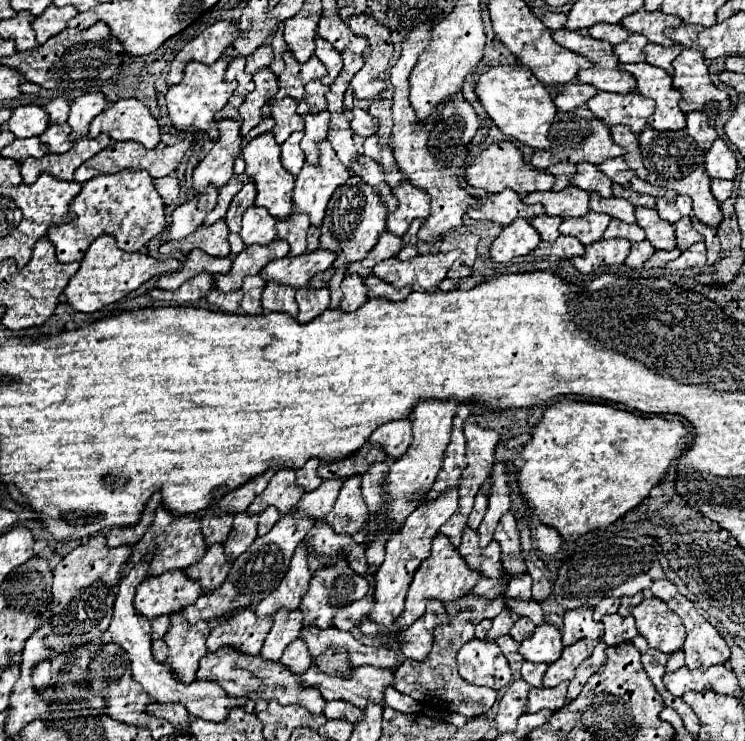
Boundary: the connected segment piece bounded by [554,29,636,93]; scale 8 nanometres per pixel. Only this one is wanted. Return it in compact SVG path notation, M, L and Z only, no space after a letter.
M558 29L554 33L554 39L566 49L580 53L594 63L592 69L578 73L578 79L582 83L594 85L598 91L614 91L614 93L636 91L636 79L628 71L620 69L620 61L610 43L568 29Z

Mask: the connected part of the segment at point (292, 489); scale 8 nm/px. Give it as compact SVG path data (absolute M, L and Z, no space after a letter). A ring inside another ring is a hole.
M278 469L274 477L270 479L268 487L256 495L252 505L248 507L250 513L262 513L264 507L274 505L278 511L286 513L296 507L300 497L304 495L304 489L296 485L296 471L294 469Z

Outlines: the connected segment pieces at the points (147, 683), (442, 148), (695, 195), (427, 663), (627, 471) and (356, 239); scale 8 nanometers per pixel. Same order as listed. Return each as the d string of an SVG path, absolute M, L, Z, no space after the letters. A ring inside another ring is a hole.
M150 551L144 559L140 559L132 567L132 571L120 579L118 595L116 595L116 603L114 603L114 617L112 617L112 623L108 627L108 631L112 633L112 641L128 653L130 665L132 665L132 677L144 687L144 691L152 697L152 701L156 701L156 703L182 703L192 717L202 717L208 721L224 721L228 711L236 705L242 705L244 699L230 697L224 689L220 689L220 685L216 685L212 681L198 681L196 679L192 683L182 683L166 663L156 661L152 655L150 619L144 619L144 615L136 613L136 607L134 607L134 591L140 585L140 581L148 575L152 555L154 555L154 551Z
M424 25L416 27L402 43L402 55L396 61L396 65L390 69L390 81L394 85L394 105L392 105L392 119L394 119L394 127L392 127L392 151L394 151L394 159L402 171L402 175L406 177L408 183L412 183L414 187L424 189L430 195L430 215L424 221L424 225L418 231L418 241L424 243L432 243L436 239L442 239L448 231L462 227L462 217L466 213L466 209L472 205L474 197L460 187L458 179L462 179L462 169L466 169L466 159L468 159L468 145L472 141L472 137L476 135L478 127L480 127L480 119L474 113L472 105L464 99L464 97L452 97L448 101L444 101L432 115L428 121L418 123L414 109L410 107L408 101L408 75L412 71L412 67L418 61L418 55L428 47L430 42L430 27L432 25Z
M646 127L640 133L640 151L644 157L644 165L648 167L648 179L652 185L660 185L666 189L674 189L676 193L686 193L694 201L694 215L700 223L708 227L718 227L722 223L720 203L714 199L710 191L710 177L704 169L704 151L698 149L696 141L686 131L656 131Z
M460 611L456 617L452 617L444 625L436 625L434 629L434 645L430 655L424 661L412 661L406 659L394 669L394 687L400 693L410 695L424 707L442 709L448 713L460 713L464 717L486 713L494 701L496 691L488 687L478 687L468 681L464 681L456 671L456 651L474 637L474 623L470 621L470 611Z
M562 399L554 405L548 407L548 411L544 413L544 417L540 419L540 423L536 425L534 433L532 433L532 441L524 445L522 449L522 459L524 459L524 465L520 469L520 493L532 501L532 509L534 513L538 515L538 519L544 523L544 525L550 525L554 527L564 541L576 541L580 535L588 533L588 531L594 531L594 529L606 529L610 523L614 523L616 519L620 519L626 511L634 509L648 493L652 487L656 487L670 463L674 459L678 459L680 455L686 453L688 445L692 443L694 435L690 431L690 427L686 427L686 423L678 421L678 419L664 419L664 417L658 417L658 415L652 415L652 417L644 417L644 415L636 415L636 413L630 413L630 411L622 411L622 409L616 409L612 405L606 405L606 403L584 403L584 401L574 401L574 399Z
M352 175L348 183L336 189L336 195L332 195L332 199L328 201L326 215L320 227L322 231L320 249L328 249L338 255L330 271L348 265L352 261L362 261L368 255L368 251L378 243L378 237L382 235L384 227L386 227L384 203L380 203L380 197L374 195L372 187L368 187L362 179L356 179L356 175Z

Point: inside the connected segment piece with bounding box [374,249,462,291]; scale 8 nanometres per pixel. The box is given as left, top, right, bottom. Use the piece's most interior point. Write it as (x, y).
(424, 272)

